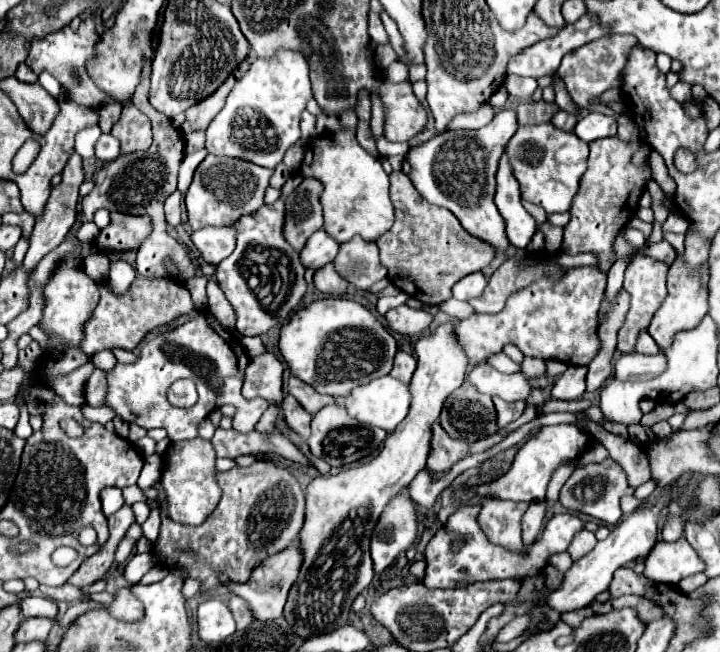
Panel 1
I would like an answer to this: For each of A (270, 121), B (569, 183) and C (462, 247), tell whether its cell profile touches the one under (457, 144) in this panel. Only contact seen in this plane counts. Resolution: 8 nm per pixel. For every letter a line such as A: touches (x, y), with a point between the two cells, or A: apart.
A: apart
B: touches (510, 138)
C: touches (450, 211)

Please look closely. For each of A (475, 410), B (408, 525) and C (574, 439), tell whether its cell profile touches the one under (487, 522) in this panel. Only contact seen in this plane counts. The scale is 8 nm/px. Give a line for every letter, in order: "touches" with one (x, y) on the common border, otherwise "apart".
A: apart
B: apart
C: touches (507, 500)

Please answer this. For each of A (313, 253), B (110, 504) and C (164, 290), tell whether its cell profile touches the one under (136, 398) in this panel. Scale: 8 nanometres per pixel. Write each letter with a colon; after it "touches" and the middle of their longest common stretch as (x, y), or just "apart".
A: apart
B: apart
C: touches (142, 340)

